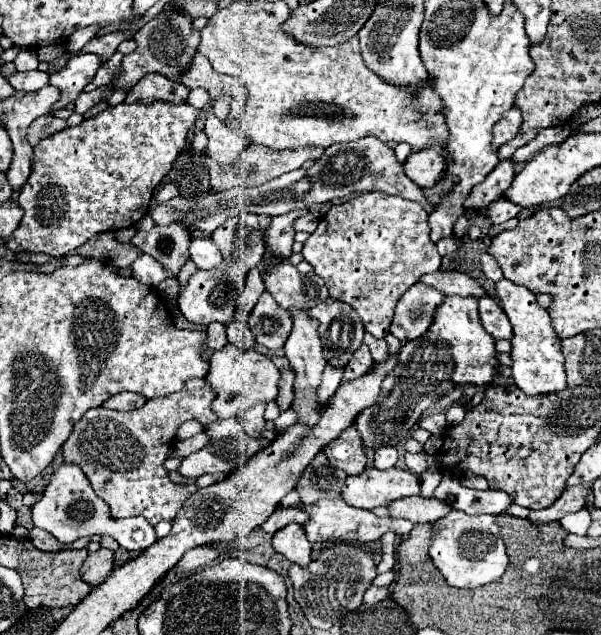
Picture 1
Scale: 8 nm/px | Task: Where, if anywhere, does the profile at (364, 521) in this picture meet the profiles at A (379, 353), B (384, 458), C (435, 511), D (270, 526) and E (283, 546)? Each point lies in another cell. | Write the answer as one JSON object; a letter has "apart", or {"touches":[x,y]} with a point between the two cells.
{"A":"apart","B":"apart","C":{"touches":[400,518]},"D":{"touches":[307,514]},"E":{"touches":[306,536]}}

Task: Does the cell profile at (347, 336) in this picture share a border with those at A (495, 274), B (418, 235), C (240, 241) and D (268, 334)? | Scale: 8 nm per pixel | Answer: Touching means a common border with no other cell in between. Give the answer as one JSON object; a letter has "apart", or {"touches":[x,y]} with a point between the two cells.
{"A":"apart","B":{"touches":[350,307]},"C":"apart","D":"apart"}

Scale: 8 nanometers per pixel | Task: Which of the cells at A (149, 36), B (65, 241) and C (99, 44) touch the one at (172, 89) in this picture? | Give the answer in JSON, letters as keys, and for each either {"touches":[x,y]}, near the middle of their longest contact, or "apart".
{"A":{"touches":[156,73]},"B":{"touches":[155,101]},"C":"apart"}

